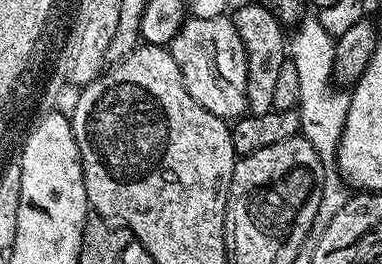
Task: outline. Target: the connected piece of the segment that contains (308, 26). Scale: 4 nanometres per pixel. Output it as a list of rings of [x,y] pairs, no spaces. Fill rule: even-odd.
[[[303,17],[293,27],[288,38],[288,58],[296,64],[300,79],[300,100],[297,104],[298,115],[302,121],[301,137],[312,144],[324,164],[330,164],[338,157],[340,136],[348,116],[349,93],[337,88],[334,83],[334,46],[335,35],[326,31],[326,26],[318,18]]]

